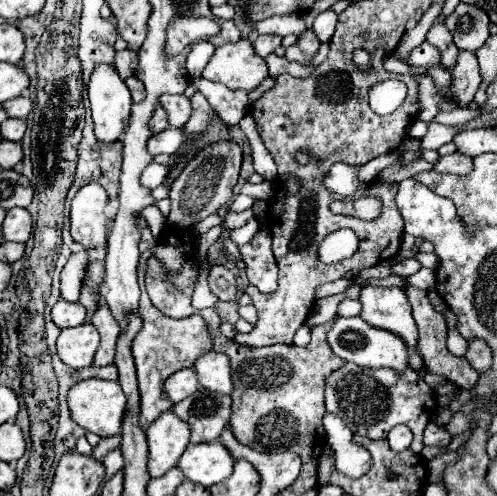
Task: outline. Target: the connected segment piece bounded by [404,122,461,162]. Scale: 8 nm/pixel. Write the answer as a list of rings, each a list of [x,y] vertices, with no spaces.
[[[430,122],[428,131],[422,139],[420,149],[418,151],[406,152],[404,158],[406,158],[408,162],[417,160],[420,158],[418,156],[420,156],[424,150],[438,150],[442,145],[451,142],[453,137],[460,132],[461,129],[458,126],[445,126],[436,122]]]

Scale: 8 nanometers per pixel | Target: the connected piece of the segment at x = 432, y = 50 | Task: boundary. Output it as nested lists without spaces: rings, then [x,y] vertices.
[[[422,42],[420,46],[416,46],[416,48],[408,54],[406,62],[408,62],[410,66],[432,68],[432,66],[440,64],[440,50],[438,50],[436,46],[432,46],[430,42]]]

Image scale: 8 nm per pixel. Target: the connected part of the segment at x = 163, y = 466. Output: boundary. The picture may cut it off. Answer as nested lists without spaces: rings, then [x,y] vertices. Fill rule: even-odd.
[[[164,412],[146,430],[148,440],[148,472],[152,478],[164,476],[176,466],[180,454],[190,442],[190,428],[174,416],[174,412]]]

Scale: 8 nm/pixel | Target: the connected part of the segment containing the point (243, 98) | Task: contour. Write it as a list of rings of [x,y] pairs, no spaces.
[[[202,76],[192,78],[192,84],[210,102],[210,106],[222,118],[222,122],[234,126],[246,114],[250,104],[246,92],[232,92],[224,84],[214,84]]]

